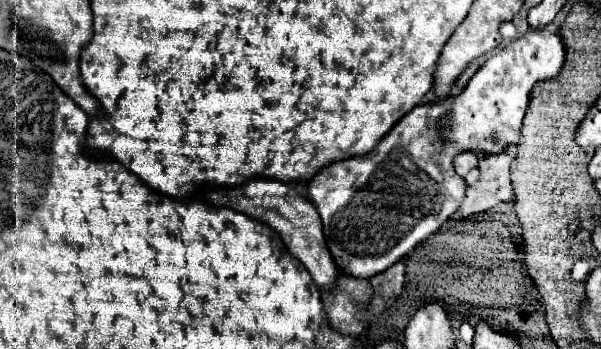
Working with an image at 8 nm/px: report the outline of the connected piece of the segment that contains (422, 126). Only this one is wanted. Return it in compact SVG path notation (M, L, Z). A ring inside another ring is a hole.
M529 30L493 54L457 98L447 98L443 102L433 100L415 106L399 120L397 126L391 128L373 152L323 168L323 172L309 182L309 200L321 216L325 242L335 266L347 276L371 278L399 262L419 242L435 234L465 198L467 184L453 172L453 156L463 150L497 154L507 146L517 144L533 84L557 76L563 62L565 46L559 34L549 30Z

